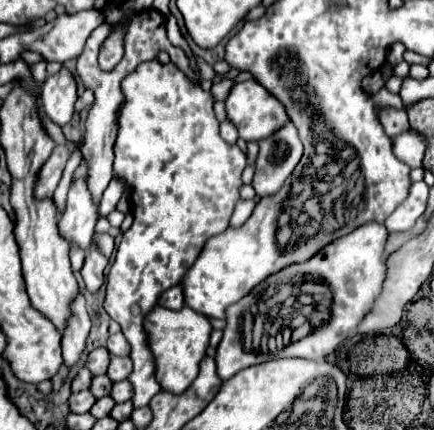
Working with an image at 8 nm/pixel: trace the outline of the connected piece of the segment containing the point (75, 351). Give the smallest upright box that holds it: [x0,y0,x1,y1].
[63,295,91,369]

